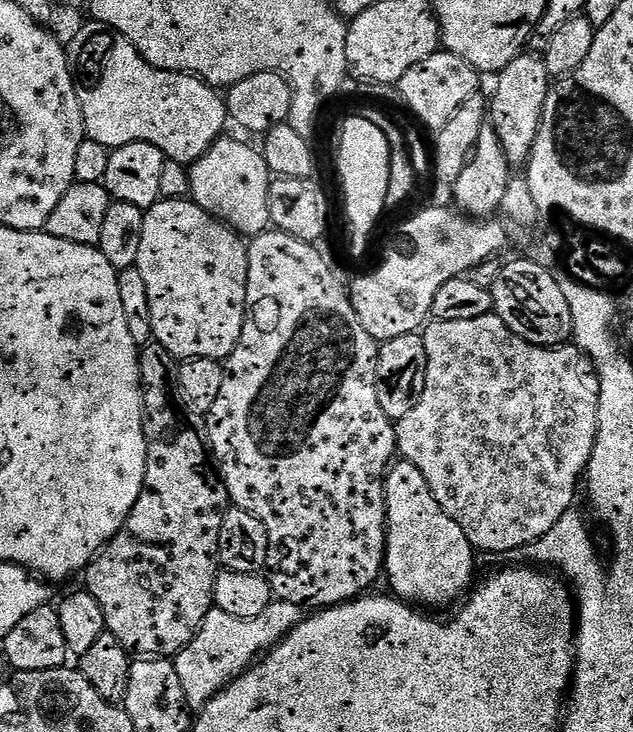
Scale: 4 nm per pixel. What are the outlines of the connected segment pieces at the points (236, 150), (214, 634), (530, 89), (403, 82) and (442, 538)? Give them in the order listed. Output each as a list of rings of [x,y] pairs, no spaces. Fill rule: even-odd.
[[[221,138],[216,144],[202,154],[202,158],[190,165],[187,169],[189,178],[190,199],[202,210],[208,211],[216,220],[227,224],[235,232],[239,232],[245,238],[253,238],[269,230],[272,223],[270,214],[270,186],[274,176],[269,171],[264,160],[263,151],[259,147],[251,148],[240,140],[228,140]]]
[[[272,599],[262,614],[254,618],[238,618],[213,606],[202,622],[193,642],[174,658],[174,666],[187,704],[192,710],[201,710],[235,678],[251,668],[269,650],[283,642],[305,620],[305,609],[291,602]]]
[[[521,54],[501,70],[495,77],[496,89],[490,95],[490,126],[502,142],[509,165],[527,165],[538,130],[542,126],[542,110],[546,110],[546,98],[550,77],[543,55]]]
[[[443,50],[430,54],[430,58],[422,58],[422,62],[412,66],[396,85],[405,102],[420,118],[421,122],[431,130],[439,130],[458,114],[459,108],[466,103],[466,98],[477,95],[481,91],[481,73],[477,72],[470,62],[458,58],[458,54],[450,54]]]
[[[400,460],[389,469],[385,476],[384,500],[388,506],[388,538],[383,575],[386,580],[388,576],[391,595],[424,610],[450,607],[477,579],[478,553],[470,538],[466,538],[462,526],[438,506],[438,498],[434,498],[425,476],[413,463]]]

